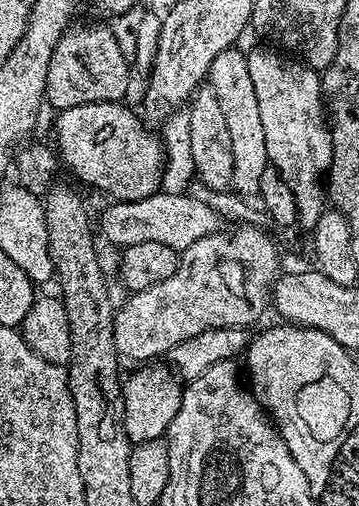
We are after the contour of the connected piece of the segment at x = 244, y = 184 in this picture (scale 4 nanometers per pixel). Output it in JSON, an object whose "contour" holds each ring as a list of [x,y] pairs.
{"contour":[[[238,47],[220,51],[216,59],[212,59],[208,84],[212,91],[216,91],[220,111],[224,111],[224,119],[228,122],[228,131],[232,138],[233,192],[246,199],[253,198],[260,191],[260,175],[264,175],[264,171],[270,165],[270,159],[265,146],[264,128],[260,121],[255,88],[252,87],[252,79],[249,78],[246,53]]]}

